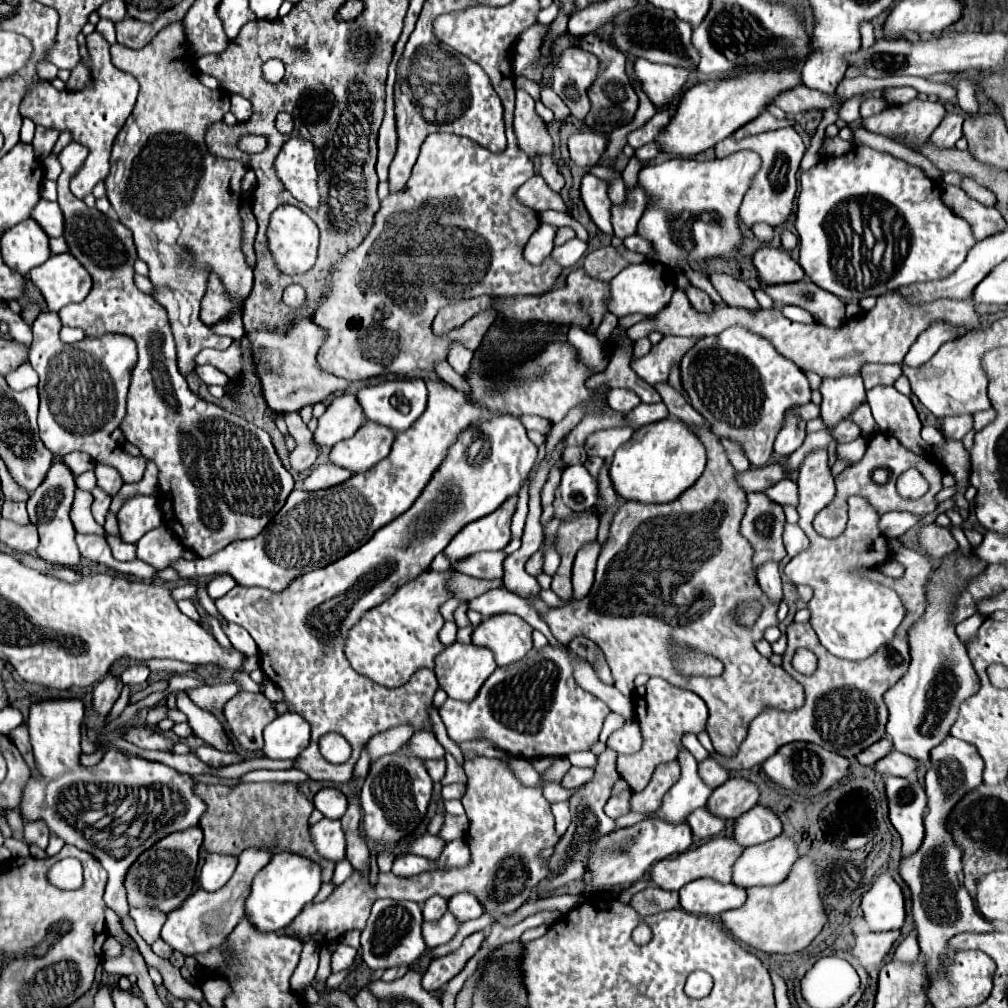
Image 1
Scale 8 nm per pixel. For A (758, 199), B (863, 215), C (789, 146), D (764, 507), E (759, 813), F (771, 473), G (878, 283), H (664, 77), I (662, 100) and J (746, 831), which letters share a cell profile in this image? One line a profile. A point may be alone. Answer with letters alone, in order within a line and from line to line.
A C
B G
D
E J
F
H I

